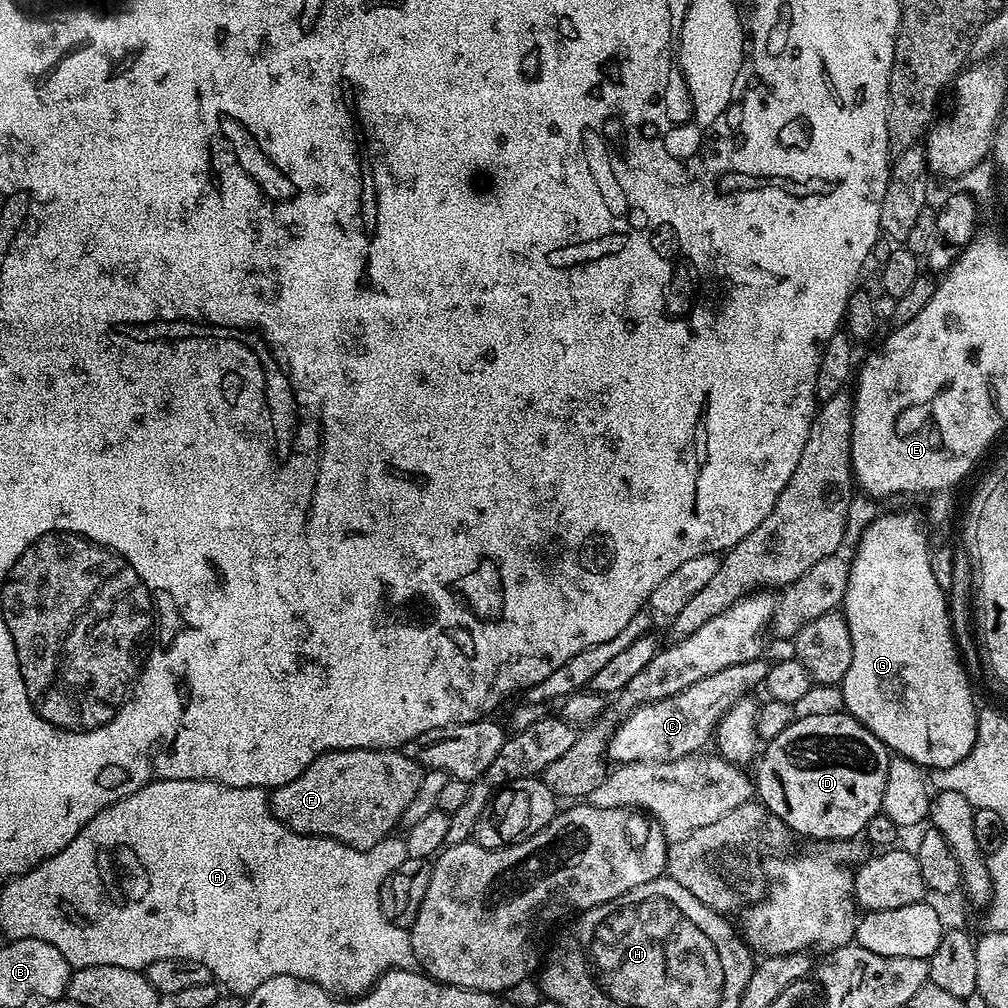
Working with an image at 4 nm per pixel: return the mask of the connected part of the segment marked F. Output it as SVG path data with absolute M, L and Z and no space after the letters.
M351 748L341 752L323 752L314 762L310 762L301 776L294 778L294 782L286 782L286 786L271 789L272 814L301 836L329 836L332 840L364 852L393 835L394 829L400 824L401 814L417 793L423 776L420 765L406 758L400 750Z

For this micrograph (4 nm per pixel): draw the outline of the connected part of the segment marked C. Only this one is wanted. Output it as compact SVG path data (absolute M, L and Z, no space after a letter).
M761 658L750 662L738 662L734 666L726 666L726 670L718 670L694 686L686 686L678 694L670 698L655 700L649 704L640 704L627 713L625 720L617 723L612 737L608 739L609 761L616 764L630 762L674 762L683 756L695 756L713 737L721 718L734 707L738 701L745 699L754 688L763 685L768 673L769 661Z

